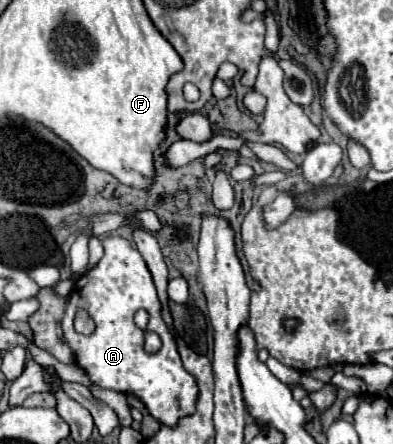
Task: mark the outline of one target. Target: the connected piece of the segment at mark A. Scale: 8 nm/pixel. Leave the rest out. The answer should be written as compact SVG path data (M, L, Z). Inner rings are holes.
M107 236L103 240L105 254L95 268L81 276L67 302L65 318L63 318L63 334L67 344L75 354L75 364L89 376L89 380L105 390L115 390L123 394L137 396L149 410L149 414L163 426L175 428L181 418L191 416L195 412L199 388L195 376L191 376L181 362L177 352L177 342L163 322L161 316L161 300L157 298L157 290L151 278L151 272L137 252L137 248L119 236ZM77 310L87 310L95 322L95 332L83 336L73 328L73 316ZM137 310L149 312L147 330L155 330L161 336L161 350L151 354L145 352L145 330L137 328L133 316Z

